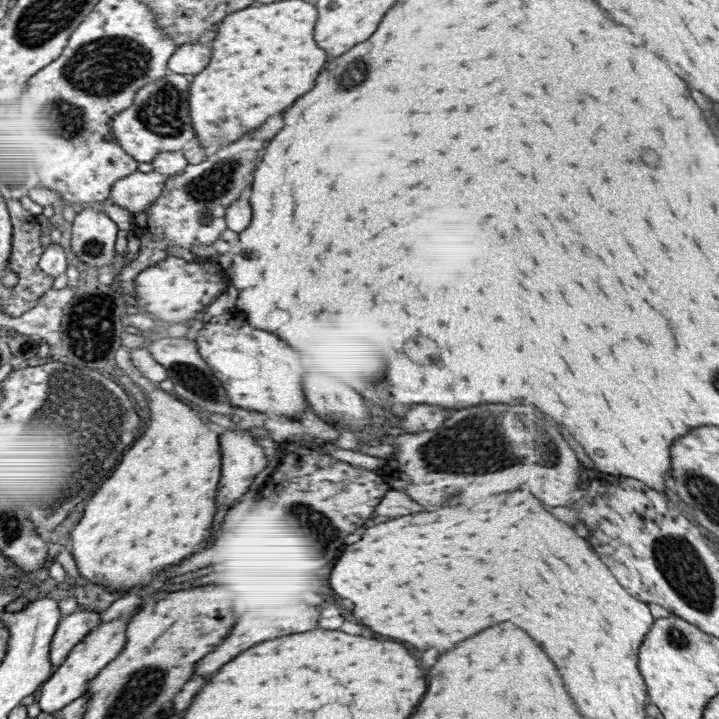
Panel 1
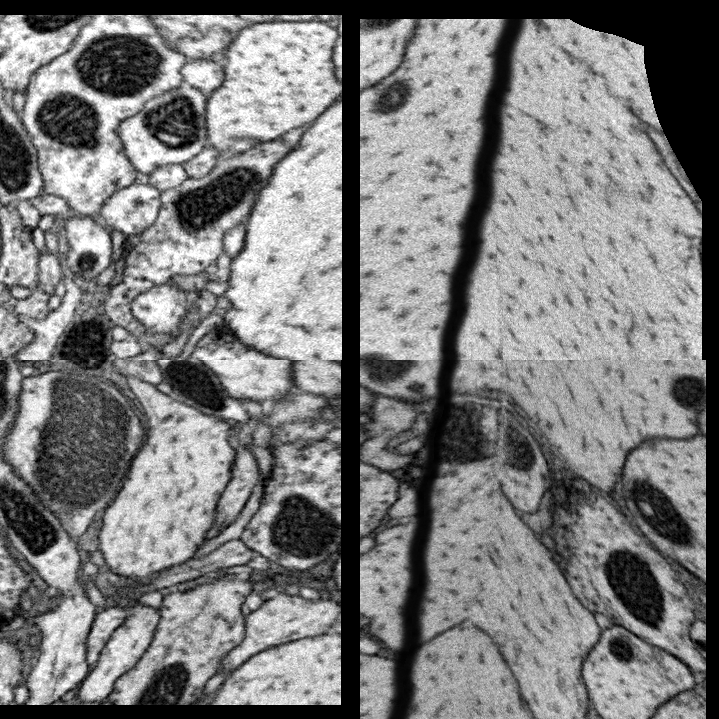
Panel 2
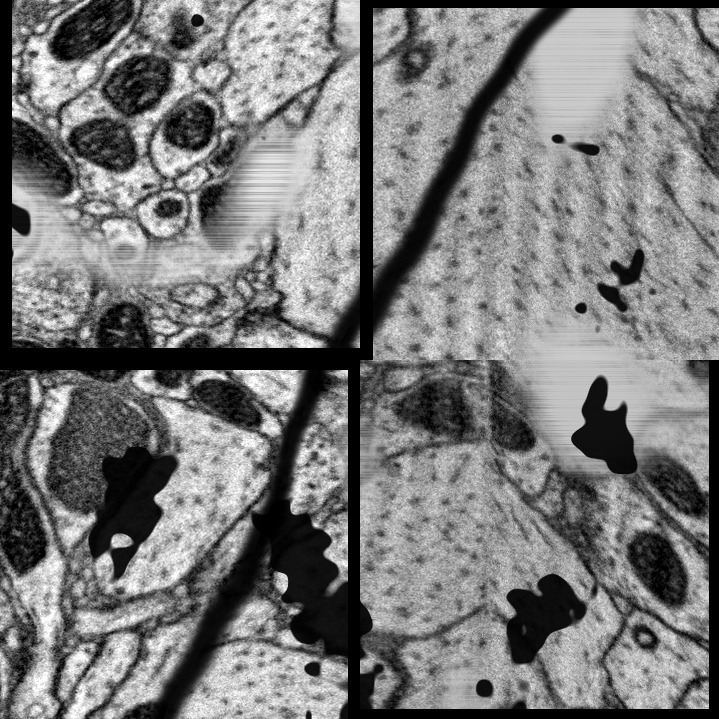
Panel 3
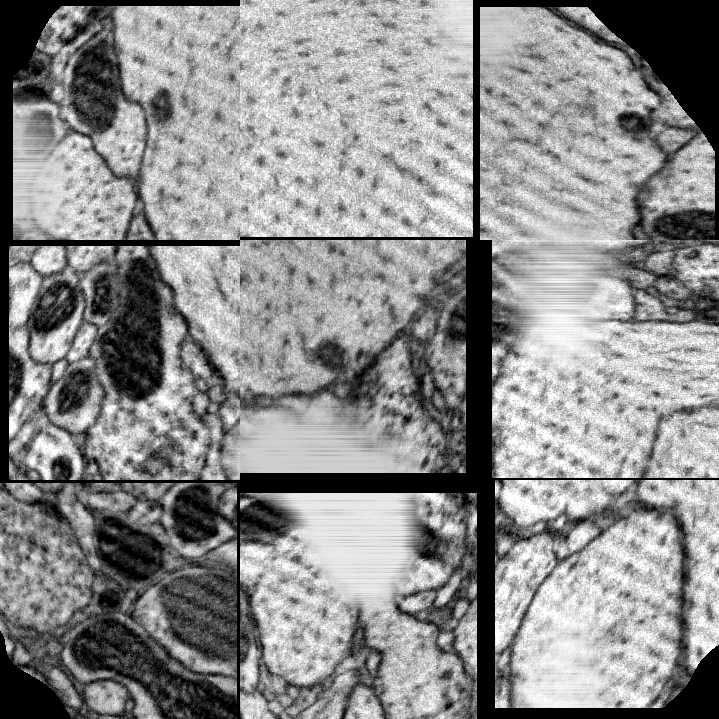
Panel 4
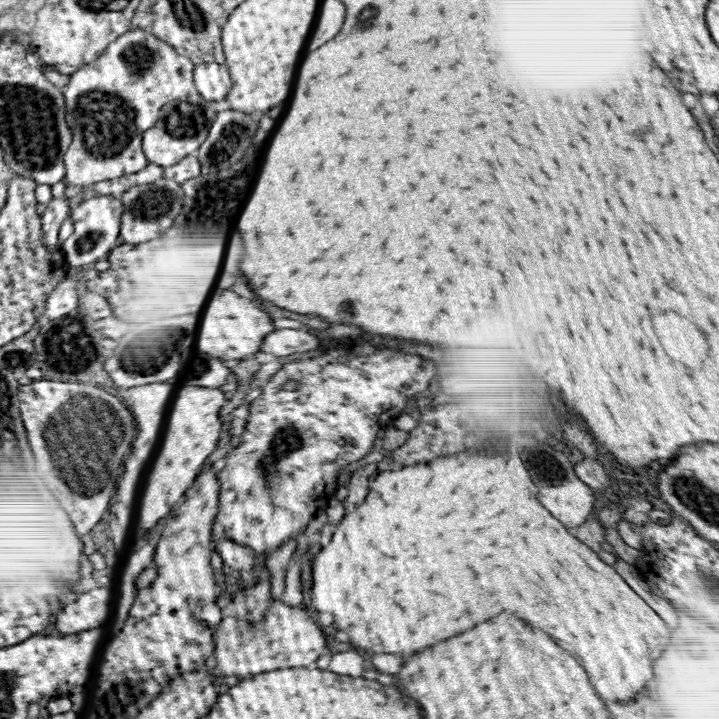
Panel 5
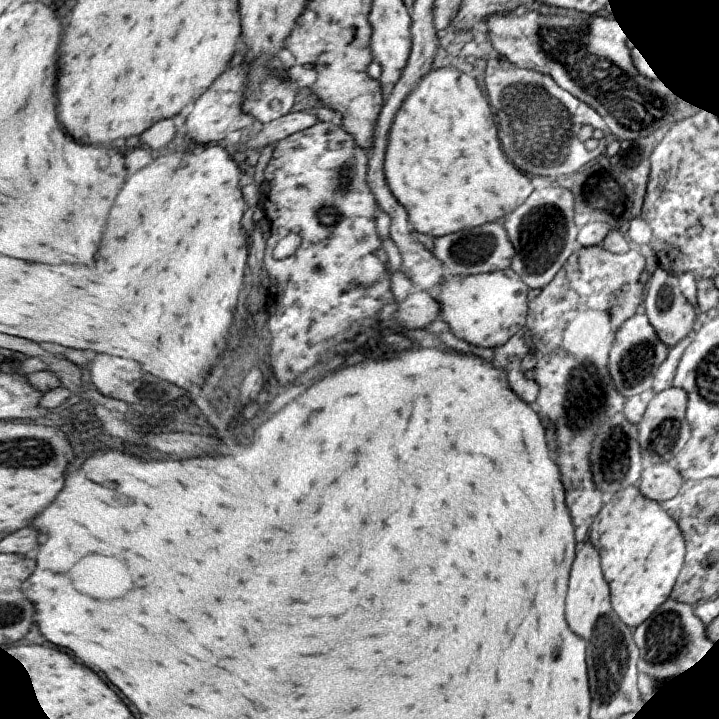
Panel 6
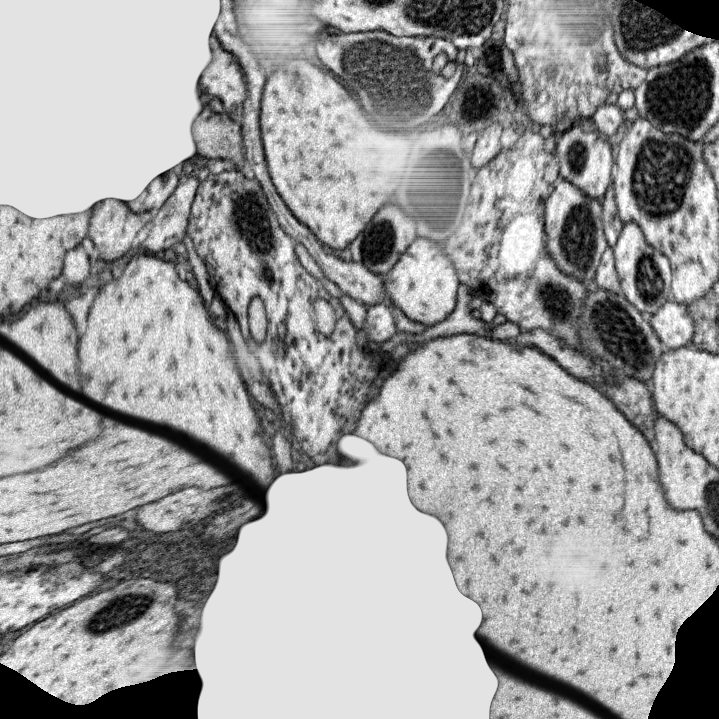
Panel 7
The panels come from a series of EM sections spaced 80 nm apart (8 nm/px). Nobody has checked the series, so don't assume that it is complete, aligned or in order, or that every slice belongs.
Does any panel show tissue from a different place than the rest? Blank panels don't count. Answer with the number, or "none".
none

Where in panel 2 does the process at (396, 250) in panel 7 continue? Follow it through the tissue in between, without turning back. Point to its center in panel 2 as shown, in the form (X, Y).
(191, 382)

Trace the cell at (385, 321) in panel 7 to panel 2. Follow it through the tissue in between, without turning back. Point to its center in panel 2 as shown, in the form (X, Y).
(317, 375)

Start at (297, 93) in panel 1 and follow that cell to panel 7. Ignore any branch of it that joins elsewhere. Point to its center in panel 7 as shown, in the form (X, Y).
(711, 398)

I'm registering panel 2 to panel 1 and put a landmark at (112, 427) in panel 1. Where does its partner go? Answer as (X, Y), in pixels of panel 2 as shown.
(121, 436)

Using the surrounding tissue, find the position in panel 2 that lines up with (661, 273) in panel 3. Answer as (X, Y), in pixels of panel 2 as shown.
(634, 299)

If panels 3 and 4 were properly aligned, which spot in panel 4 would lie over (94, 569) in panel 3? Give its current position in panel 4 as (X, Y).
(287, 685)

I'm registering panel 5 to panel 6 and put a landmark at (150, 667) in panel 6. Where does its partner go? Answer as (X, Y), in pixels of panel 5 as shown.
(686, 236)

